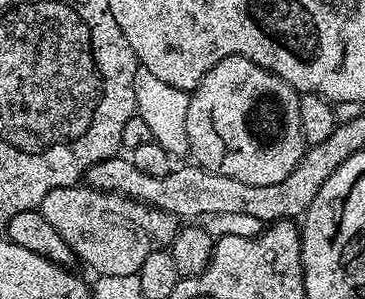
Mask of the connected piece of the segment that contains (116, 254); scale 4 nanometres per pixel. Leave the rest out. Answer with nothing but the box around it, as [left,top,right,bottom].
[39,185,179,276]

